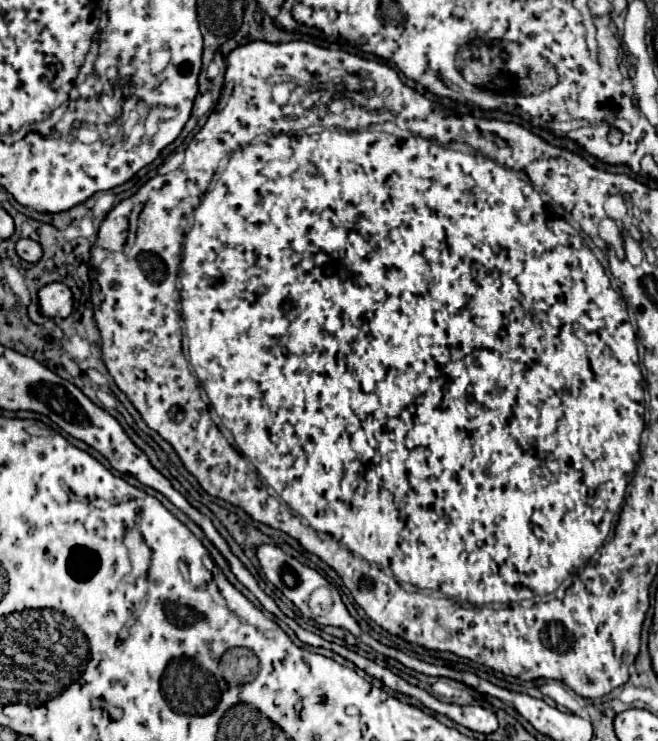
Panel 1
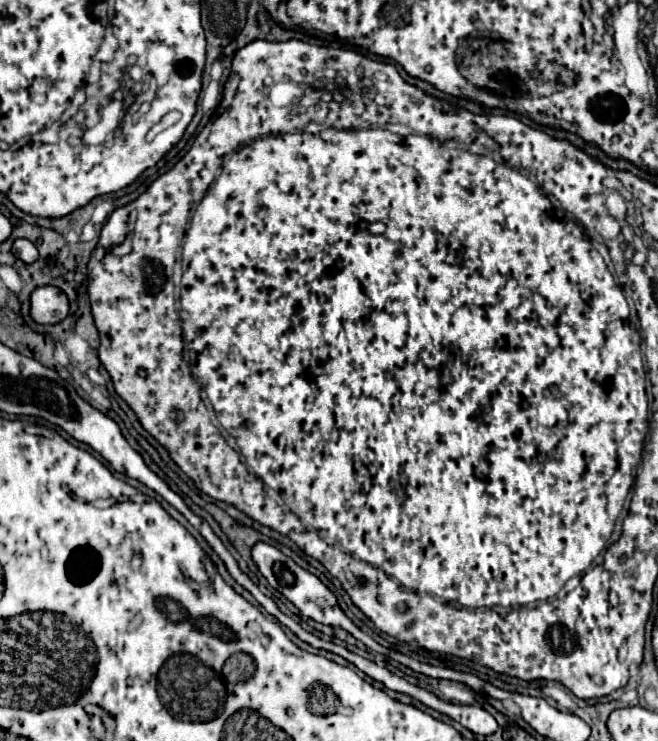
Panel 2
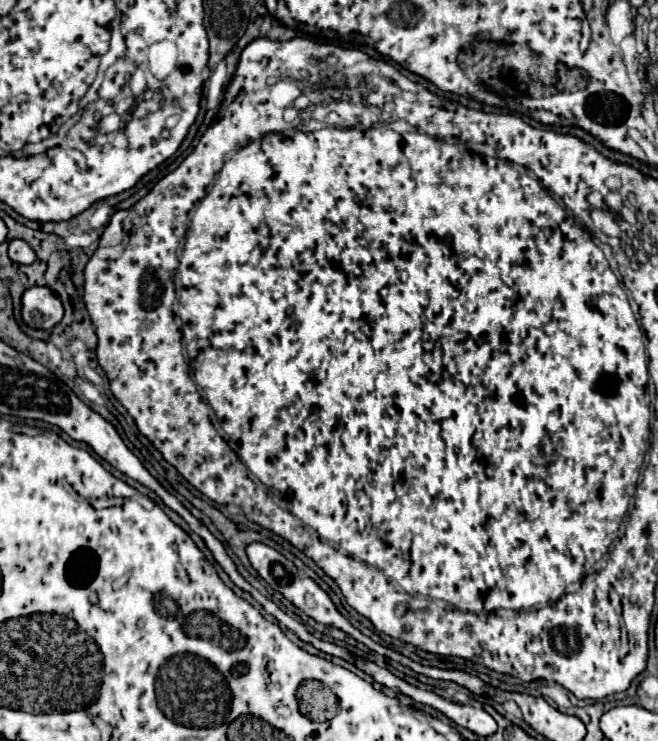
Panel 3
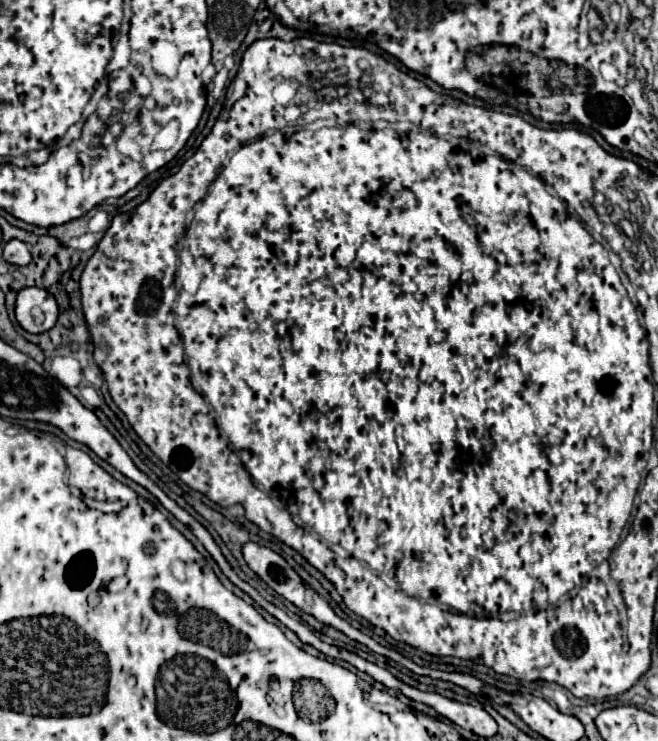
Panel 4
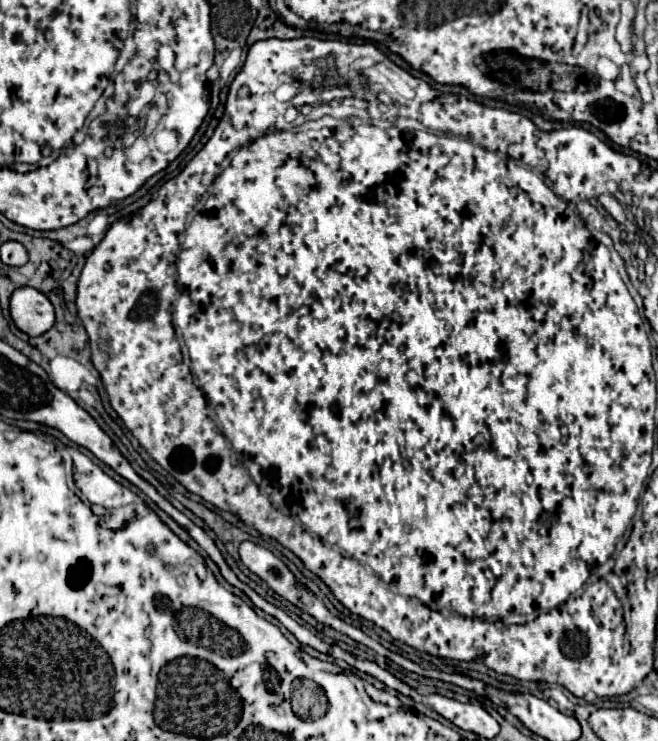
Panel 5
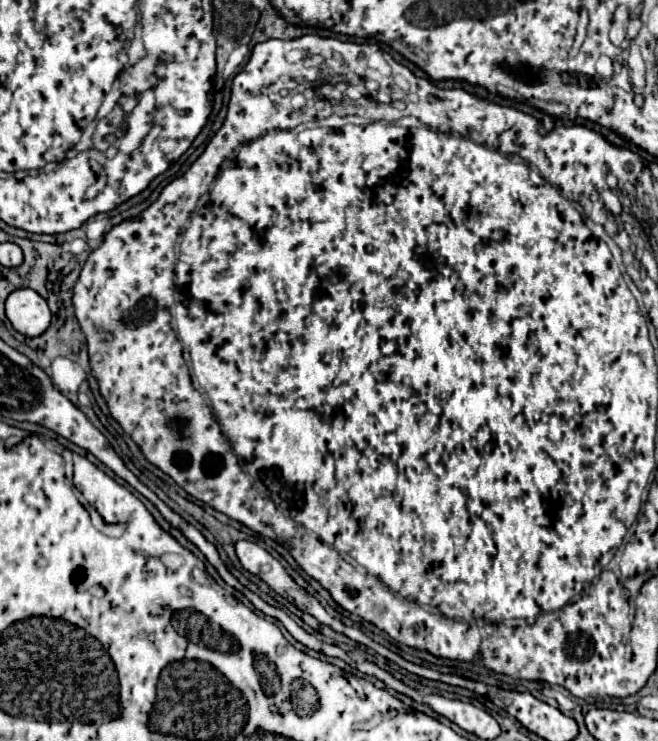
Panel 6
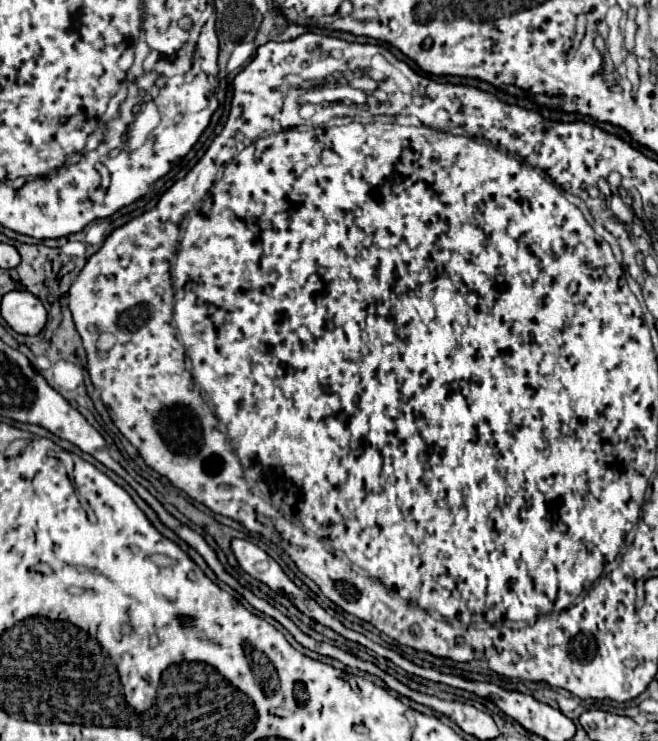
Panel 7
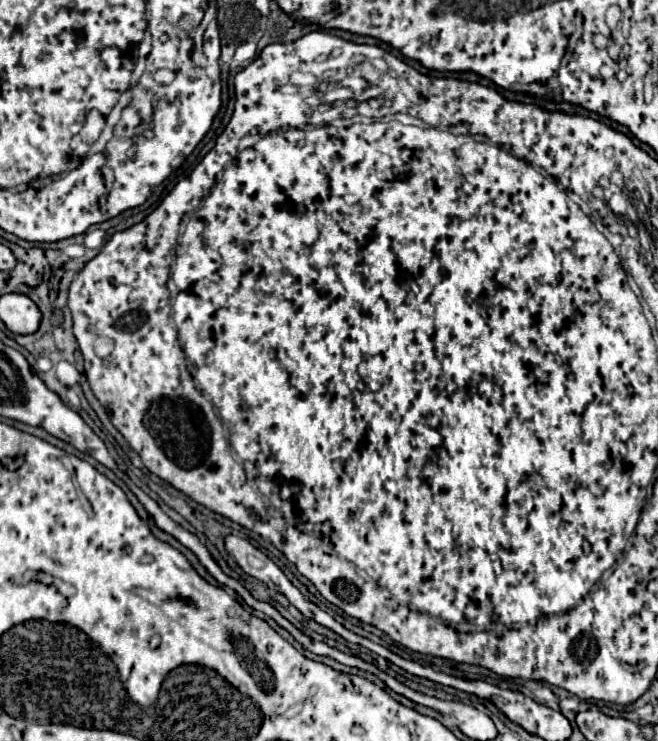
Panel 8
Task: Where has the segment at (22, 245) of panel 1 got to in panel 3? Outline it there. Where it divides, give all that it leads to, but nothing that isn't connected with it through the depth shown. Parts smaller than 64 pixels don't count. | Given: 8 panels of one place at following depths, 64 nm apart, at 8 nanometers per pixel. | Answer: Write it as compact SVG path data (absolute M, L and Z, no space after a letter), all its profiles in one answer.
M12 240L8 246L8 256L12 262L18 264L32 264L36 260L34 250L24 240Z

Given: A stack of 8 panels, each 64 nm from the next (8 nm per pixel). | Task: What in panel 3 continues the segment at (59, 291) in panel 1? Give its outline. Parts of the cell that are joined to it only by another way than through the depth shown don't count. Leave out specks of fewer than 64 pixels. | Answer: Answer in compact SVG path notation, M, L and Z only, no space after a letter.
M46 286L28 288L22 294L22 320L28 328L34 330L48 330L54 328L64 314L60 298Z

